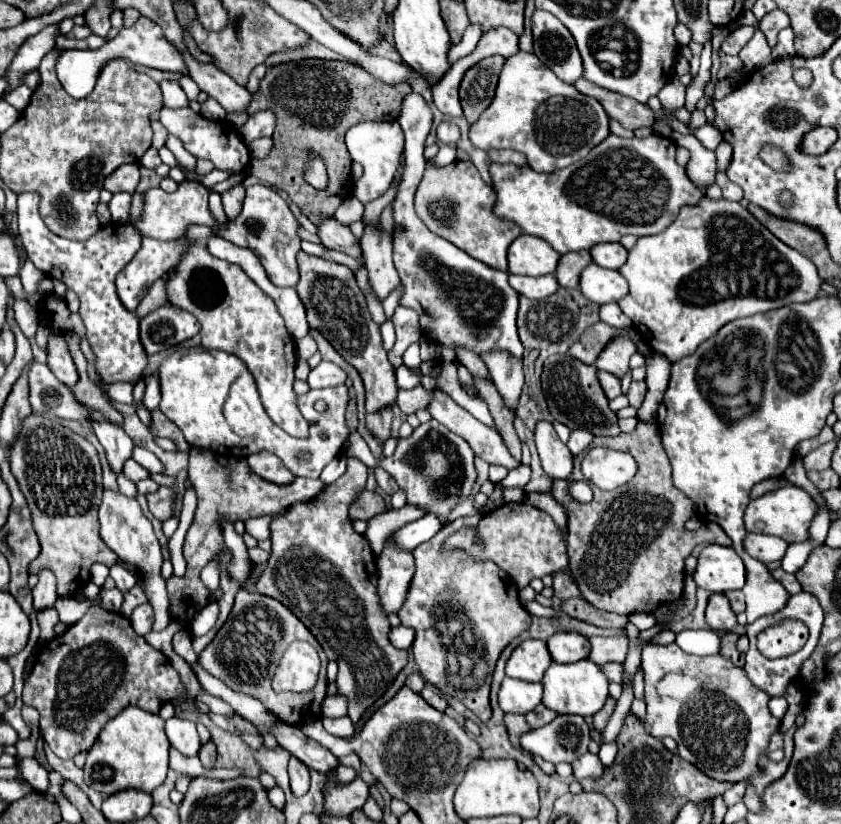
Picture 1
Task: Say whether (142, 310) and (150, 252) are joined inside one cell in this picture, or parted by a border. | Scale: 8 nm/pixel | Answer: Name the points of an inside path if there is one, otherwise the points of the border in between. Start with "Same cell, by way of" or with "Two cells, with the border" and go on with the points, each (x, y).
Two cells, with the border (134, 312), (145, 297), (145, 294), (149, 291), (149, 288), (159, 278), (165, 278)

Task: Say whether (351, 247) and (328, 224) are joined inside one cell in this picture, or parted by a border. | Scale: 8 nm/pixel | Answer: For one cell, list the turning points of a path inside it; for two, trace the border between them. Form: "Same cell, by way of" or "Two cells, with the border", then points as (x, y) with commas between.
Same cell, by way of (337, 238)

